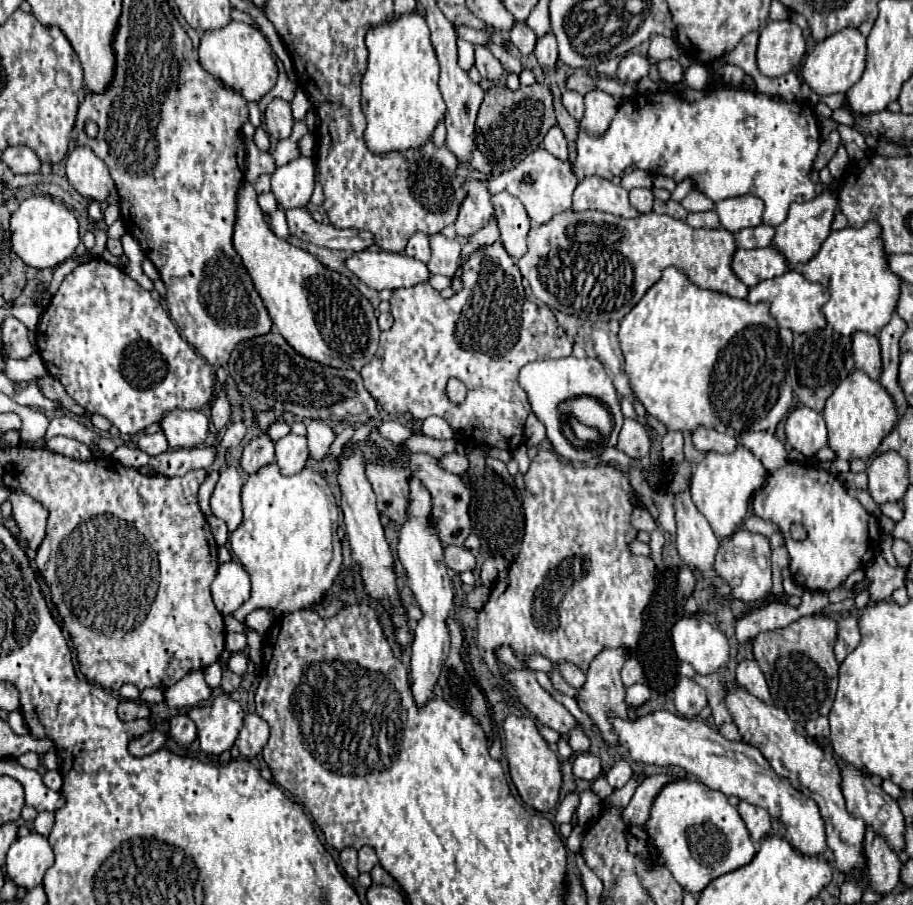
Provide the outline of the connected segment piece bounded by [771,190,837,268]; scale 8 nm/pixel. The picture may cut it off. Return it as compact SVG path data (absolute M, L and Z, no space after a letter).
M825 190L811 202L791 204L787 220L775 228L775 238L773 238L771 246L779 254L785 256L785 260L791 268L797 264L809 262L817 254L817 248L821 246L825 236L829 236L829 232L831 232L831 220L833 220L835 208L837 208L837 196L831 190Z

